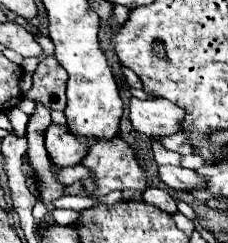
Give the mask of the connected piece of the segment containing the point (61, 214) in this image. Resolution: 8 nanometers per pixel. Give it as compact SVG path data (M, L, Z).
M55 208L50 211L54 220L60 225L69 225L74 222L79 217L79 212L74 211L72 209L60 209Z

